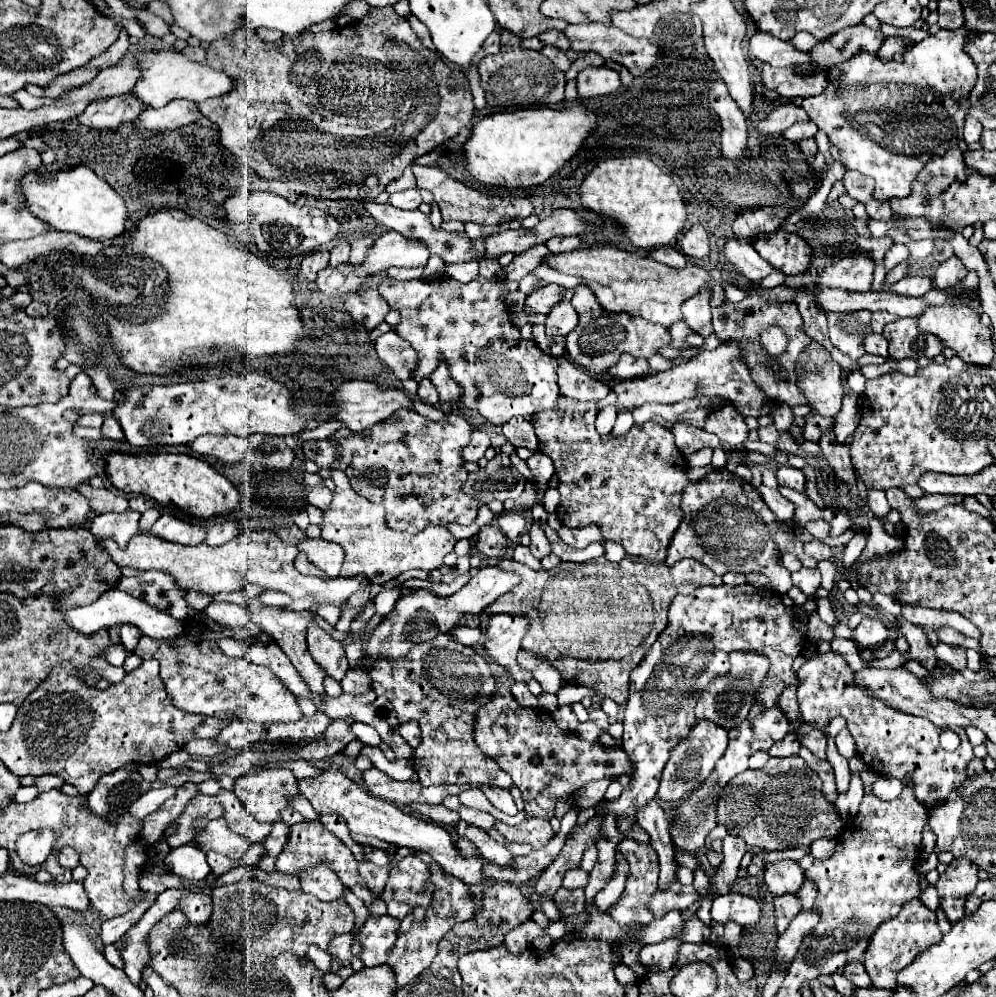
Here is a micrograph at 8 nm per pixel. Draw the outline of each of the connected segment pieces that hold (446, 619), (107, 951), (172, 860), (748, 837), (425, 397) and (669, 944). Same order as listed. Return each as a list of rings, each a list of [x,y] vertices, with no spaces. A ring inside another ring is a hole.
[[[486,565],[478,571],[478,575],[470,579],[468,585],[464,585],[458,593],[450,597],[436,599],[436,593],[428,589],[416,589],[412,595],[404,595],[398,605],[394,605],[394,609],[374,629],[372,639],[366,647],[366,659],[372,659],[372,655],[388,655],[390,659],[400,659],[416,645],[416,641],[428,641],[434,635],[448,631],[456,625],[456,619],[460,619],[458,615],[464,611],[482,613],[494,599],[498,599],[518,583],[520,577],[516,573],[508,573],[498,565]]]
[[[106,945],[106,947],[104,947],[104,957],[106,957],[108,963],[112,963],[114,967],[118,967],[118,969],[124,967],[124,961],[122,961],[122,957],[120,957],[120,953],[116,951],[114,945]]]
[[[192,843],[170,849],[164,863],[170,869],[170,873],[174,873],[182,879],[188,879],[188,881],[204,881],[210,873],[206,855],[202,853],[202,849],[198,849]]]
[[[800,757],[768,759],[768,763],[758,771],[744,771],[720,795],[718,823],[740,835],[748,847],[758,847],[762,851],[778,851],[790,847],[810,845],[816,839],[836,839],[844,829],[840,815],[834,805],[822,793],[820,777],[810,771]],[[740,777],[746,777],[744,785]]]
[[[422,379],[420,381],[420,385],[418,385],[418,399],[422,401],[422,403],[426,403],[426,405],[438,405],[438,395],[436,395],[436,391],[428,391],[428,389],[432,389],[430,385],[428,385],[428,379]]]
[[[668,939],[660,945],[650,945],[650,947],[642,947],[640,949],[640,963],[648,969],[648,971],[668,971],[672,967],[672,963],[676,961],[676,947],[680,947],[682,943],[678,939]]]

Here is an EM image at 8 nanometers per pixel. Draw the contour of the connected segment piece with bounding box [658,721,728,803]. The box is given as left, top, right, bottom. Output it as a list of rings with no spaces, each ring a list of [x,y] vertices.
[[[696,721],[692,733],[686,739],[680,739],[680,743],[670,749],[670,759],[664,767],[660,789],[658,789],[660,799],[676,803],[676,799],[682,799],[684,795],[688,795],[688,791],[700,787],[700,783],[704,783],[704,779],[712,773],[716,759],[724,755],[726,747],[728,747],[728,731],[724,727],[712,721]]]

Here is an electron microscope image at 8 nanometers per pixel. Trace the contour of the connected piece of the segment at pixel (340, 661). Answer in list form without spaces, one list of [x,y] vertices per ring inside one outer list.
[[[316,621],[308,625],[308,649],[316,663],[324,667],[326,675],[330,675],[336,681],[342,681],[342,677],[348,671],[348,661],[344,653],[344,645],[336,641],[332,635],[328,635]]]

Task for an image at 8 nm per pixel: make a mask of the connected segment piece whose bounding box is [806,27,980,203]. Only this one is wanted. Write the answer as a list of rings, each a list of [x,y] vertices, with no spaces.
[[[960,27],[956,31],[940,29],[936,35],[922,39],[912,45],[904,55],[902,63],[880,61],[878,53],[858,51],[846,65],[834,65],[828,69],[828,87],[826,99],[818,97],[818,107],[806,107],[810,119],[822,129],[830,141],[842,149],[842,161],[848,169],[856,169],[864,175],[870,175],[874,183],[874,199],[884,203],[892,197],[908,197],[910,185],[922,167],[932,159],[932,155],[942,155],[950,147],[956,147],[960,141],[962,121],[966,117],[966,107],[962,107],[964,85],[976,83],[976,65],[966,55],[964,45],[970,39],[976,39],[980,33],[974,29]]]

